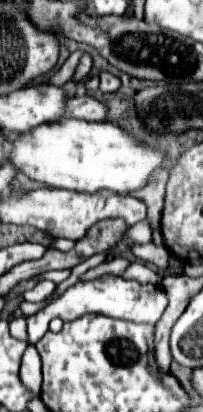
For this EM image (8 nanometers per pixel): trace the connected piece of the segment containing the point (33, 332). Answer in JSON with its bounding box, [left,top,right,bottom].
[27,276,167,344]

